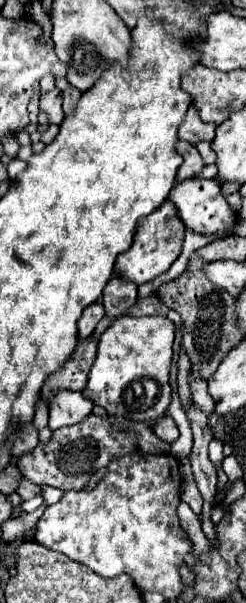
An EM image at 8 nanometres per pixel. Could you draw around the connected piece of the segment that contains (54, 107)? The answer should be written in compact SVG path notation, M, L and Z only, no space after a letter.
M54 88L54 90L40 96L40 110L48 114L50 124L60 124L62 122L64 112L62 112L62 98L60 98L58 88Z

